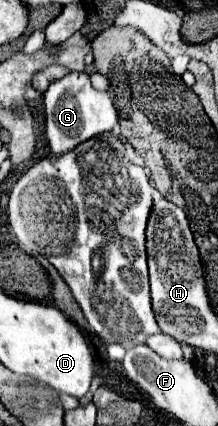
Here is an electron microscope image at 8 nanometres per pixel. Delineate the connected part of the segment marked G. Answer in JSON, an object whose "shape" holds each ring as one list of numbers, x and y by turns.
{"shape":[[72,72,52,82,44,94,44,111,46,117,44,134,50,152,56,156,76,150,82,142,90,138,112,132,118,124,118,114,112,104,112,98,106,92,94,90,90,86,90,76,86,72]]}

